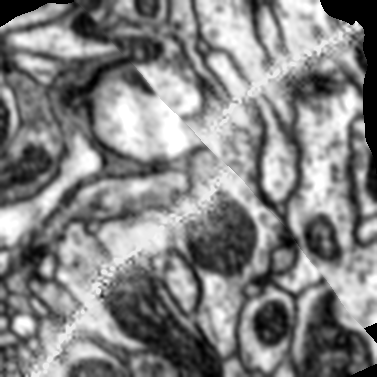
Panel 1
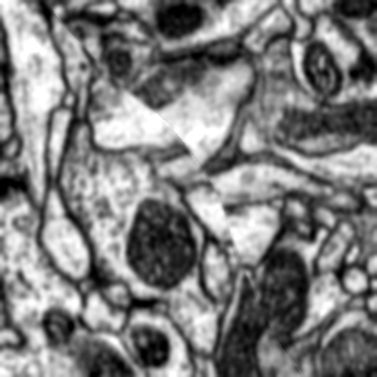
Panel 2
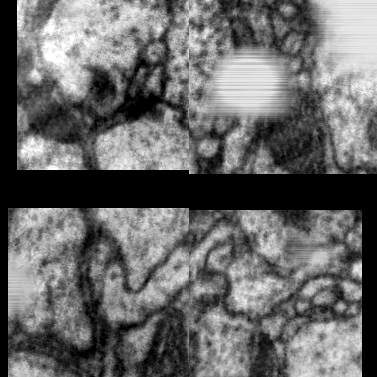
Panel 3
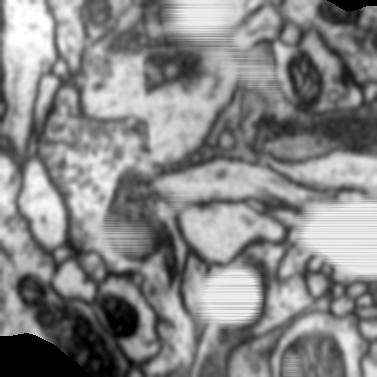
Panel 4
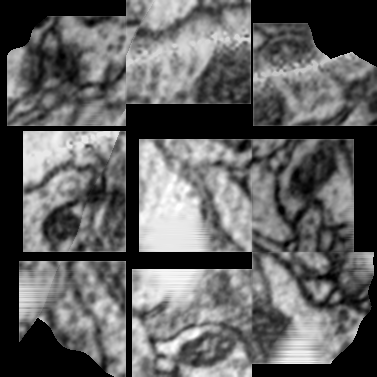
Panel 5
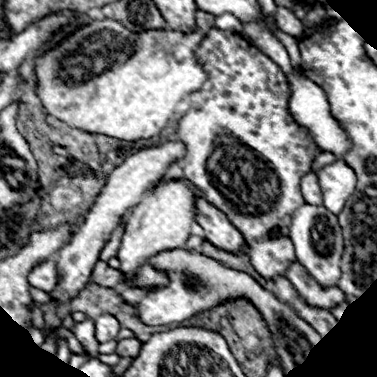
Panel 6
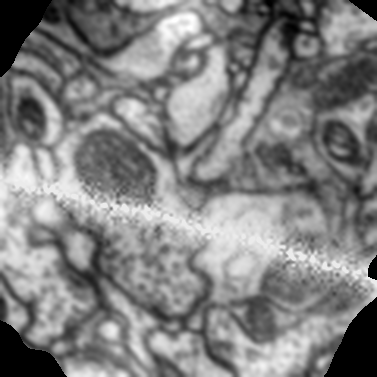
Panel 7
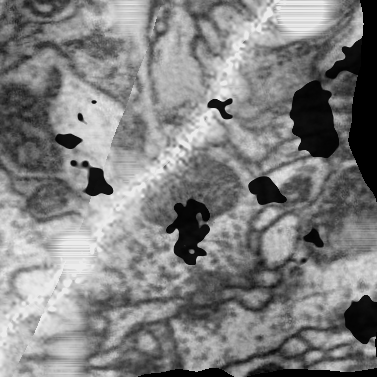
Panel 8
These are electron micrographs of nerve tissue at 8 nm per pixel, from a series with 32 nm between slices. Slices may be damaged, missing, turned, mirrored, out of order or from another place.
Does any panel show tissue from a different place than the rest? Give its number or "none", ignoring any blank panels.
3

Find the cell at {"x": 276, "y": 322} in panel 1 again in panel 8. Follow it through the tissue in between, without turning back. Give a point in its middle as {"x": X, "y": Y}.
{"x": 294, "y": 186}

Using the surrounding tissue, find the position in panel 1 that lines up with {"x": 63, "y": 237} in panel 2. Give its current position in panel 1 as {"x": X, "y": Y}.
{"x": 278, "y": 157}

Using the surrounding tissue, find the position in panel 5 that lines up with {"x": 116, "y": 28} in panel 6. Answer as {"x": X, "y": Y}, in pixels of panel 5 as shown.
{"x": 101, "y": 216}

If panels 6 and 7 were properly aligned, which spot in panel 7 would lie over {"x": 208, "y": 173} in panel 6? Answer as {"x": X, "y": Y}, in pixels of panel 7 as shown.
{"x": 150, "y": 166}

